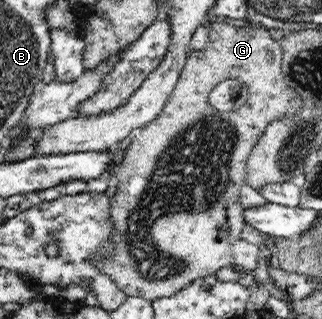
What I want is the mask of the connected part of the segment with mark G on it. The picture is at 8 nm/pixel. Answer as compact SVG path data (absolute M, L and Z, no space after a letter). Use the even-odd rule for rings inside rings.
M211 20L208 24L209 36L208 46L202 51L188 52L185 63L180 71L178 82L174 85L162 112L152 122L142 128L138 128L133 133L133 139L125 150L118 150L118 164L113 171L118 177L118 187L115 197L110 200L110 222L114 225L114 232L110 234L110 241L114 245L114 254L96 254L94 258L86 258L92 261L94 268L98 272L104 273L104 277L110 277L114 284L118 286L127 296L142 297L152 302L153 300L169 297L176 294L181 288L189 285L192 281L205 276L212 276L217 270L233 264L232 248L234 242L240 239L240 232L244 228L244 218L242 204L240 204L240 186L246 182L247 160L253 152L254 145L261 140L262 133L265 132L269 122L276 121L282 117L296 117L297 112L305 105L303 98L285 83L285 78L281 69L283 48L280 42L273 40L268 33L268 29L261 26L254 26L249 23L232 23L227 20ZM238 79L247 86L249 99L236 110L220 111L209 105L209 94L215 86L225 80Z

